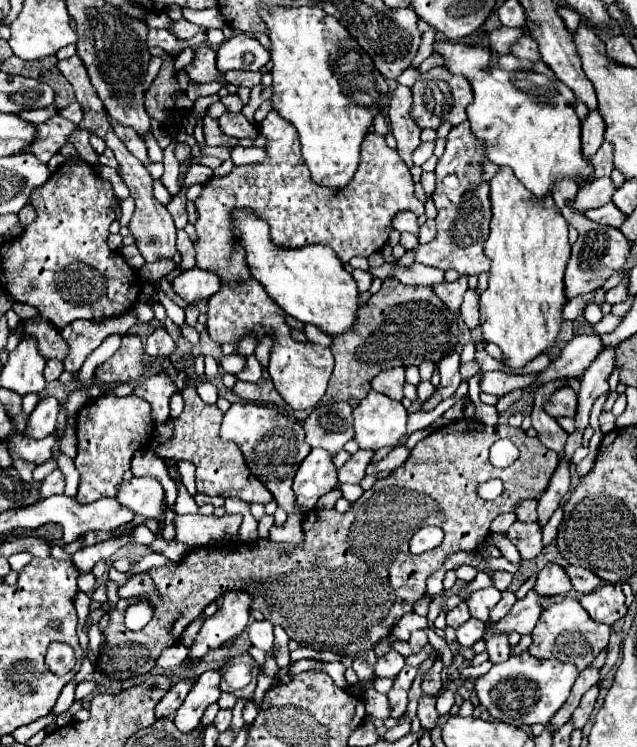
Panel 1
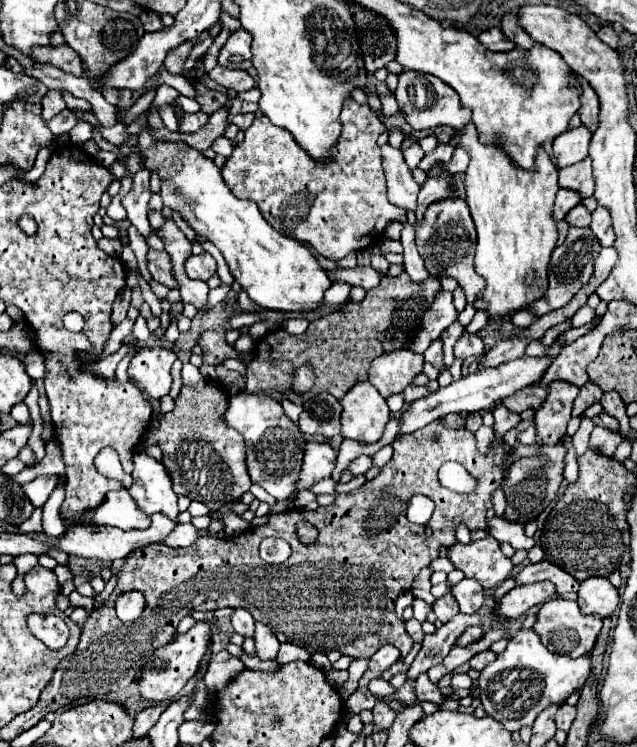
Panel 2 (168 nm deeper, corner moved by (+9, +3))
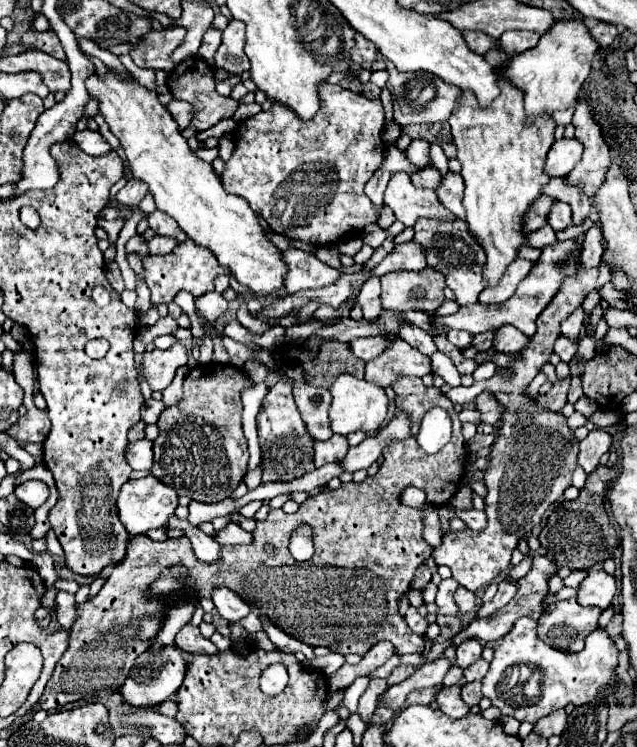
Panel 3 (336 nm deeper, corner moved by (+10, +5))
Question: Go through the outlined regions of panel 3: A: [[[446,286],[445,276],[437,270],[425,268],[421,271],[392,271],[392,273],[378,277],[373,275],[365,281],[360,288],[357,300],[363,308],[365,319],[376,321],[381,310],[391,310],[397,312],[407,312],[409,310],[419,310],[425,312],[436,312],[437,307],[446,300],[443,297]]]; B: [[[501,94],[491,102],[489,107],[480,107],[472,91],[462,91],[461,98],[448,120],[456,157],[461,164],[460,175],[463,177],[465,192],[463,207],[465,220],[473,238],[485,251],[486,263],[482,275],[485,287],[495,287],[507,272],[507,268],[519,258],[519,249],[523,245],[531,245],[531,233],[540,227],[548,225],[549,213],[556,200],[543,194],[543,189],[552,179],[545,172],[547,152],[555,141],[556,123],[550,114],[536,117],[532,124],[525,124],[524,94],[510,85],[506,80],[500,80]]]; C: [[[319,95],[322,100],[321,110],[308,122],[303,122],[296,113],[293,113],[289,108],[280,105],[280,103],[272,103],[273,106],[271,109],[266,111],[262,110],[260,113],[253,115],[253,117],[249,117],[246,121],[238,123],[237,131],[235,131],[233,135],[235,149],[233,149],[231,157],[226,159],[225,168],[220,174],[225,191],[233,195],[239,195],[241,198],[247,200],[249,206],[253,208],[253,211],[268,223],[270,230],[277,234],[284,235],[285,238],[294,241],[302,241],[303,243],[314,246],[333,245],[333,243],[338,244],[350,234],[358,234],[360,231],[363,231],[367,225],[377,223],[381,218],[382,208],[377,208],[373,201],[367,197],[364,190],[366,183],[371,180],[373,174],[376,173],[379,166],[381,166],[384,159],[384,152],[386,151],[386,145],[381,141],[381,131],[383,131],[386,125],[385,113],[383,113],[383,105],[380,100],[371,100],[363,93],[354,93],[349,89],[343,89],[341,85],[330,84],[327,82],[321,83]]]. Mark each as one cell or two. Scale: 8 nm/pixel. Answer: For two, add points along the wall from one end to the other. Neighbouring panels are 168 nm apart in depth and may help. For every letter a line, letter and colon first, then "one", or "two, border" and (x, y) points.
A: two, border (380, 278), (379, 300), (382, 309)
B: two, border (542, 194), (530, 205), (524, 215), (523, 228), (530, 233)
C: one

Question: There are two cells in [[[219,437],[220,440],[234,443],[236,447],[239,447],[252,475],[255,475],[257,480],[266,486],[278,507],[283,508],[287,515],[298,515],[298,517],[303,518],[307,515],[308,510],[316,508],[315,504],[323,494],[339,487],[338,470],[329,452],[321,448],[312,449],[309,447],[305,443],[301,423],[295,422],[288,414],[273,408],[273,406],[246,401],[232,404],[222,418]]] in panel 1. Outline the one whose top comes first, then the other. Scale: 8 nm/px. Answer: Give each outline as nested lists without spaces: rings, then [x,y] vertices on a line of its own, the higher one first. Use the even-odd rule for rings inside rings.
[[[246,401],[236,402],[225,412],[220,427],[220,440],[234,443],[243,453],[245,463],[273,495],[278,507],[283,508],[287,515],[304,517],[308,509],[297,505],[297,499],[292,490],[293,477],[305,459],[311,447],[305,443],[301,423],[295,422],[288,414],[273,408]]]
[[[321,448],[311,449],[301,461],[292,483],[299,507],[313,510],[323,494],[339,487],[338,470],[333,461],[329,452]]]

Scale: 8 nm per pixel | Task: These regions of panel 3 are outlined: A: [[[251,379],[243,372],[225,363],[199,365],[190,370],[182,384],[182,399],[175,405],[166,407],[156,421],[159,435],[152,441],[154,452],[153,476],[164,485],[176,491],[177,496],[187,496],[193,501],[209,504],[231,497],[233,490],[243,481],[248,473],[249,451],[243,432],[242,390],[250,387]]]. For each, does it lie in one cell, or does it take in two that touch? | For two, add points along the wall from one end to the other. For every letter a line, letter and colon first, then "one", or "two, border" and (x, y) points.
A: one

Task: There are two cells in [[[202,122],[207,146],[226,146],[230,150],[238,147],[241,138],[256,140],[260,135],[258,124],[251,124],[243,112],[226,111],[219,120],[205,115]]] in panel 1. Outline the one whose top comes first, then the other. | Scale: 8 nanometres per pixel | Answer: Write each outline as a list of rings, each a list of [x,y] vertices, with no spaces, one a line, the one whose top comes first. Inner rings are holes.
[[[226,111],[220,116],[218,124],[226,136],[256,140],[260,135],[258,124],[251,124],[243,112],[234,114],[233,112]]]
[[[205,115],[202,122],[205,136],[204,140],[207,143],[207,146],[226,146],[229,150],[238,147],[240,139],[234,138],[233,136],[226,136],[224,132],[221,131],[217,119],[212,119]]]

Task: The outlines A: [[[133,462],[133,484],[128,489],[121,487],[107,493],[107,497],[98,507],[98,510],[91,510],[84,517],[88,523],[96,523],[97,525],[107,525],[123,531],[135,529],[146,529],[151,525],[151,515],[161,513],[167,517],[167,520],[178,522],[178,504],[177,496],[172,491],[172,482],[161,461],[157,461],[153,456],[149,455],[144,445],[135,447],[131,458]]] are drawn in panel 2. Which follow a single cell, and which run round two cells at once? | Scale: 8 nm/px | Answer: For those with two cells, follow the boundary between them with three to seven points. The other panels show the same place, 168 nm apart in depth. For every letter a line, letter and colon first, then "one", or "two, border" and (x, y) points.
A: two, border (129, 489), (129, 494), (137, 505), (150, 515)

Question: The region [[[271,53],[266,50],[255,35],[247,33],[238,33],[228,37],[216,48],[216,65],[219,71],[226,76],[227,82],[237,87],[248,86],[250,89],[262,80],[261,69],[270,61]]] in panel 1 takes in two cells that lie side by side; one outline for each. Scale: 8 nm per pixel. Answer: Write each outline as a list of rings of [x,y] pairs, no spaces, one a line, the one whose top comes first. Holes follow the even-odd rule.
[[[238,33],[216,48],[216,65],[225,73],[231,70],[260,71],[270,61],[271,53],[255,35]]]
[[[231,70],[224,73],[227,82],[237,87],[248,86],[250,89],[262,80],[261,71]]]

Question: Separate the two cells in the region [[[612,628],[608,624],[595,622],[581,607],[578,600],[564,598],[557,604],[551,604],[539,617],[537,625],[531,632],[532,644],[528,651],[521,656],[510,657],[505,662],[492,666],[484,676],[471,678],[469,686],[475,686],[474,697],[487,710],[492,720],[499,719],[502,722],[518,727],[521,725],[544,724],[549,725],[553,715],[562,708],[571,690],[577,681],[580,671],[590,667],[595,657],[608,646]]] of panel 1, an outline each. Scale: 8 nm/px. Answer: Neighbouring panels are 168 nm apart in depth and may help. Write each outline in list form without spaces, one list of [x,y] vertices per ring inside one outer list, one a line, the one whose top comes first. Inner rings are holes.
[[[566,597],[543,611],[530,634],[533,643],[528,648],[528,653],[539,660],[556,659],[562,663],[574,664],[577,670],[583,671],[608,646],[611,631],[608,624],[592,620],[578,600]]]
[[[528,651],[523,652],[521,656],[510,657],[505,662],[501,662],[492,666],[491,670],[484,676],[471,678],[469,686],[475,686],[474,697],[478,699],[480,704],[487,710],[492,720],[499,719],[502,722],[518,727],[521,725],[544,724],[549,725],[553,715],[562,708],[567,698],[571,694],[571,690],[577,681],[580,671],[574,664],[562,663],[556,659],[539,660],[534,656],[530,656]]]

